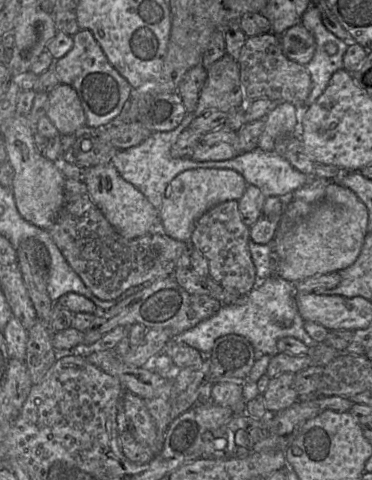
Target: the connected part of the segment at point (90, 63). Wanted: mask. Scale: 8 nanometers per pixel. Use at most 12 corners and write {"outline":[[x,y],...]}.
{"outline":[[91,31],[55,60],[76,90],[89,129],[120,114],[133,88]]}

